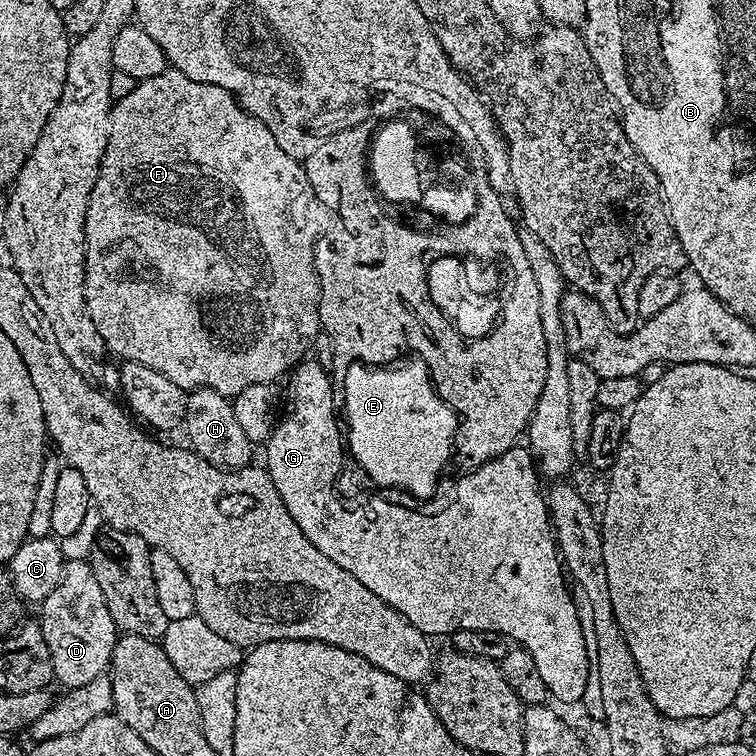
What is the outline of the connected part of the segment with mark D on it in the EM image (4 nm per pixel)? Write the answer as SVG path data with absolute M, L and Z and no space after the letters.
M88 560L67 561L62 582L43 600L39 608L38 623L46 638L46 646L50 646L52 675L57 685L65 684L65 689L68 690L81 688L109 671L114 646L118 639L118 629L114 618L110 618L110 610L106 606L106 594L102 594L102 586L98 586L98 578Z

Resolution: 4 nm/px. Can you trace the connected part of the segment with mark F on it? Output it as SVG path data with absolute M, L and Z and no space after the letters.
M169 67L158 78L146 78L139 81L124 97L115 101L112 109L112 121L110 122L110 138L106 146L106 154L102 158L102 166L98 174L98 182L94 184L90 198L90 206L86 218L86 230L84 231L84 285L86 286L86 300L90 310L90 318L94 318L94 326L98 326L98 334L102 334L105 349L116 356L120 356L121 361L133 360L142 366L150 366L150 370L158 370L158 374L166 374L170 382L178 382L185 390L198 388L209 388L210 390L220 391L222 395L232 400L235 417L238 418L242 425L246 437L252 440L253 445L260 446L272 437L272 431L278 423L278 413L282 408L282 392L275 388L274 385L268 384L271 380L287 377L292 369L309 355L308 347L316 340L316 335L321 335L320 327L320 282L316 279L316 249L313 247L317 239L316 231L323 226L324 220L320 217L322 213L321 205L318 203L314 194L314 186L310 186L310 178L306 178L306 170L303 163L288 153L289 149L274 138L274 134L258 118L251 116L240 104L236 97L231 96L222 86L210 86L206 82L194 82L194 78L186 78L177 68Z

